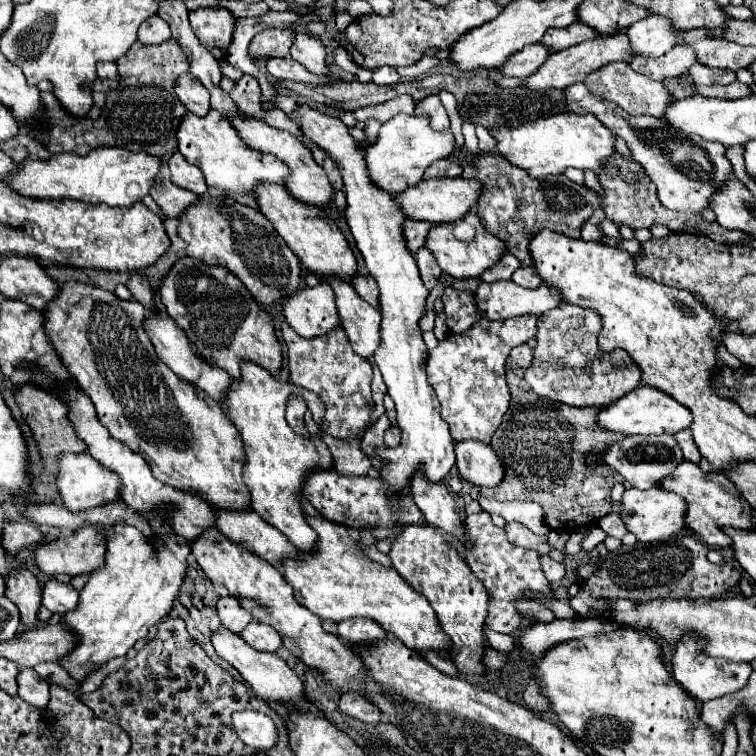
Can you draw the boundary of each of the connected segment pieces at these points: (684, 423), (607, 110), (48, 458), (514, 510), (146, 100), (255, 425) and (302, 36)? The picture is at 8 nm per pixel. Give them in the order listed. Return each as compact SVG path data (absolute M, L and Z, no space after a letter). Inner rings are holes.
M641 384L633 392L619 398L615 404L607 406L597 416L601 428L615 430L621 434L677 434L679 430L685 430L691 426L691 410L687 410L683 404L673 400L673 396L659 392L659 388L651 388L647 384Z
M581 82L569 86L565 94L569 110L577 114L593 114L599 122L603 122L607 130L627 142L631 156L651 176L657 186L661 204L669 210L685 210L693 214L703 214L705 210L711 210L711 196L715 196L715 192L719 192L725 182L731 180L731 176L735 174L729 158L725 156L725 146L719 142L707 142L701 138L687 136L685 132L677 132L663 118L633 116L611 102L599 100Z
M25 386L21 392L15 392L15 400L23 412L23 418L27 420L27 424L33 430L33 436L39 444L39 452L43 456L45 462L45 470L49 474L57 474L59 468L59 456L65 452L87 452L85 442L75 434L73 422L69 420L69 408L57 400L53 394L33 388L33 386Z
M479 498L479 504L489 514L499 514L507 522L521 522L535 534L549 534L549 526L543 522L543 508L535 502L497 502L491 498Z
M171 38L167 42L149 46L143 42L135 42L125 56L117 60L119 68L119 86L107 94L107 102L101 110L101 116L91 120L87 116L69 114L57 96L51 92L41 92L43 102L47 104L51 116L51 132L47 138L47 148L57 152L75 152L89 154L95 148L127 148L133 152L147 152L153 156L169 158L177 152L177 130L181 118L187 114L185 106L179 102L173 90L173 78L189 72L189 60L179 44Z
M243 362L241 366L241 380L233 380L227 398L223 402L223 408L229 416L229 420L237 426L245 450L247 450L247 464L245 464L245 484L251 492L251 506L253 510L271 526L275 526L279 532L287 536L287 540L303 554L309 554L311 548L315 548L317 534L307 524L307 514L301 508L301 496L303 496L303 484L307 482L307 476L317 470L333 470L335 460L327 448L327 444L319 436L303 438L295 434L287 420L285 420L285 408L289 396L301 396L307 402L307 408L311 410L315 422L319 424L323 418L323 402L313 392L307 392L305 388L287 386L287 382L277 380L275 376L267 374L261 366L253 362Z
M307 32L295 34L293 46L291 46L291 58L301 62L307 70L315 74L329 72L329 68L325 66L325 44L319 38L309 36Z

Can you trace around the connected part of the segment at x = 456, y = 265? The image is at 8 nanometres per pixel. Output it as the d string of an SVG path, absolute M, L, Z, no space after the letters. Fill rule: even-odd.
M472 208L463 218L467 223L474 225L475 236L471 242L465 240L457 240L453 236L453 224L437 224L431 228L429 238L425 242L425 246L435 254L441 270L453 278L477 278L481 276L485 270L493 268L503 254L507 252L507 244L495 236L491 236L491 232L487 232L487 228L483 228L481 220L477 215L477 209Z

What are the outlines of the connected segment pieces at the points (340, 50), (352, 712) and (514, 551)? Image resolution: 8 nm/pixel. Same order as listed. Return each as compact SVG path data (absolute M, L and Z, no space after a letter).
M339 46L334 52L334 62L339 65L342 69L356 75L360 66L358 66L351 55L342 47Z
M351 692L341 694L339 710L351 718L357 718L357 720L369 722L369 724L377 724L381 720L381 712L379 712L379 708L375 708L375 704L371 704L371 700L363 698L363 696L355 696Z
M487 512L471 514L465 518L465 562L475 572L475 576L485 584L491 602L489 602L489 616L485 620L485 630L495 630L501 634L515 636L517 632L525 632L527 628L537 624L537 618L521 614L517 608L517 600L529 598L527 592L537 592L547 600L555 600L555 592L541 570L541 556L533 550L519 548L507 540L503 528L497 528L491 522Z

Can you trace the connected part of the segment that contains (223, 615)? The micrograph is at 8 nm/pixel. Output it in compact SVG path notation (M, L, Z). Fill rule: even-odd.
M225 596L217 602L217 614L221 618L221 624L235 634L241 634L251 622L251 614L241 608L241 604L233 596Z

